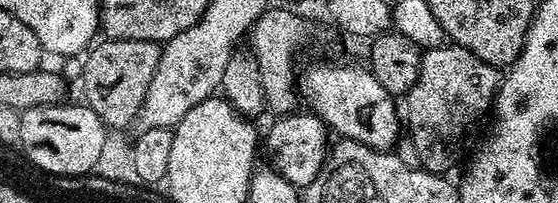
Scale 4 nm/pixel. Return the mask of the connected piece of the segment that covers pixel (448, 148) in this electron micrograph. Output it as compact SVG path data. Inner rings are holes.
M443 43L422 54L420 75L404 94L404 125L410 128L408 137L419 156L418 165L429 173L446 175L458 161L458 148L466 132L491 112L494 98L502 86L499 66L476 59L472 51L453 43Z

